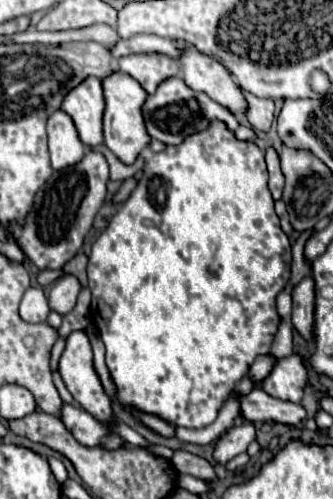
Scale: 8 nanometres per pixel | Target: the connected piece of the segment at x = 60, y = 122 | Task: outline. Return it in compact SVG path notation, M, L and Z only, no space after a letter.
M57 110L49 116L47 136L49 136L51 164L55 170L73 166L83 158L85 146L77 136L71 116L67 116L63 110Z

